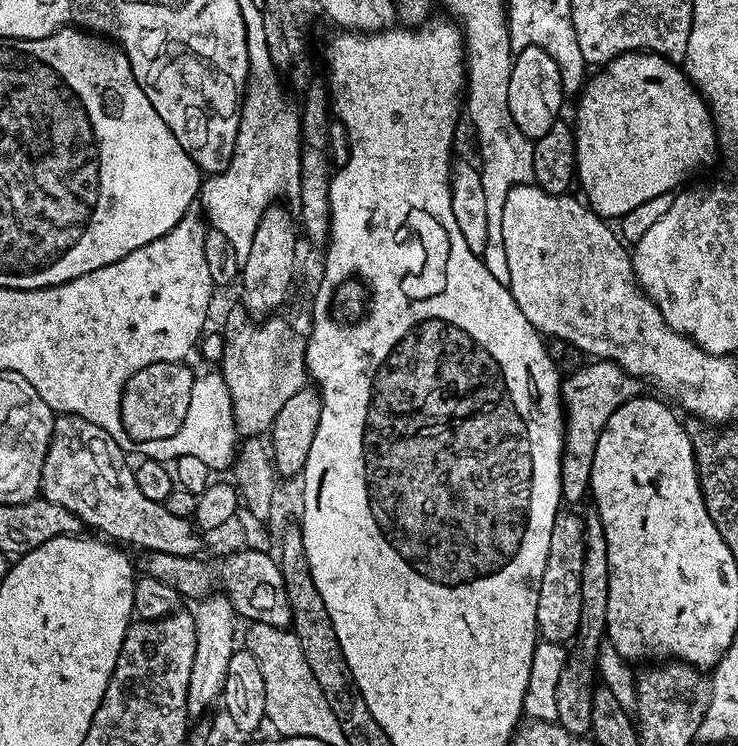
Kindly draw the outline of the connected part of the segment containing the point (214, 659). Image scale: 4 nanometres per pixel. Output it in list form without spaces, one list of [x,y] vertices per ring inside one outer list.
[[[209,594],[199,601],[194,608],[196,618],[196,645],[194,646],[194,670],[190,670],[190,686],[188,687],[188,714],[192,718],[200,718],[212,703],[221,699],[226,678],[226,666],[230,666],[230,658],[234,651],[232,639],[235,638],[238,617],[232,610],[227,595]]]

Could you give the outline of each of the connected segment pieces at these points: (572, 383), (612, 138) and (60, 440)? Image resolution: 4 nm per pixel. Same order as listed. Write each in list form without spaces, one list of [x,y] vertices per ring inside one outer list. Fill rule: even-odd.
[[[612,360],[591,361],[579,368],[576,372],[569,373],[561,383],[561,403],[565,411],[564,452],[562,470],[560,471],[560,494],[565,505],[576,504],[580,499],[587,497],[592,483],[592,467],[594,466],[594,452],[597,449],[598,438],[609,421],[614,410],[624,405],[628,400],[641,395],[644,388],[643,381],[637,376],[632,376],[622,370]]]
[[[624,52],[620,56],[615,56],[608,64],[599,69],[596,77],[594,75],[585,83],[583,91],[578,96],[580,105],[576,108],[576,120],[574,119],[574,131],[576,133],[576,180],[578,188],[582,193],[592,211],[605,218],[619,218],[630,214],[630,210],[635,210],[637,206],[648,204],[650,198],[658,198],[667,192],[675,193],[699,168],[704,168],[707,164],[712,164],[718,160],[718,137],[716,125],[712,122],[712,113],[708,110],[708,103],[704,97],[697,92],[695,86],[688,81],[684,74],[684,69],[679,63],[670,61],[665,56],[659,56],[657,52]]]
[[[57,415],[52,422],[52,441],[46,450],[46,458],[42,466],[42,478],[40,479],[40,496],[45,500],[54,502],[54,506],[64,506],[66,510],[70,510],[70,514],[74,514],[80,520],[81,525],[97,528],[97,533],[103,534],[109,541],[119,542],[121,545],[129,546],[133,544],[136,548],[144,548],[145,553],[161,552],[162,554],[174,554],[175,556],[196,556],[199,553],[201,533],[198,531],[195,523],[187,516],[179,516],[178,514],[170,514],[170,510],[166,510],[163,503],[159,500],[151,500],[146,498],[146,494],[142,494],[142,490],[138,490],[138,482],[133,465],[128,465],[125,449],[118,446],[118,442],[114,442],[114,438],[110,438],[110,434],[106,434],[106,430],[102,430],[102,426],[94,426],[94,422],[86,422],[86,418],[78,418],[77,416]]]

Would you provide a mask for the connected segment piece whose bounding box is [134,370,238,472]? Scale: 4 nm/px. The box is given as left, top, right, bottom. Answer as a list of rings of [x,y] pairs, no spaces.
[[[208,370],[204,375],[196,376],[191,387],[189,409],[186,410],[186,420],[170,438],[155,439],[154,442],[136,444],[134,450],[137,457],[161,462],[175,462],[179,456],[186,454],[202,460],[209,471],[227,471],[235,457],[238,448],[238,433],[233,418],[233,400],[230,398],[229,387],[224,376],[216,370]]]

